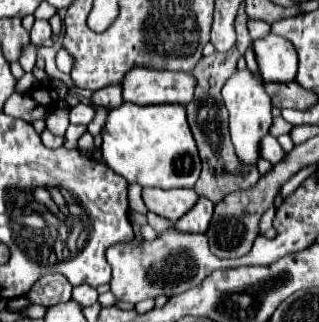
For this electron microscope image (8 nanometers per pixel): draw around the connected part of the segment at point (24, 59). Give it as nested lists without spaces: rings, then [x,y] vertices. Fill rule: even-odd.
[[[28,45],[20,57],[20,65],[24,71],[32,71],[36,67],[36,47]]]

